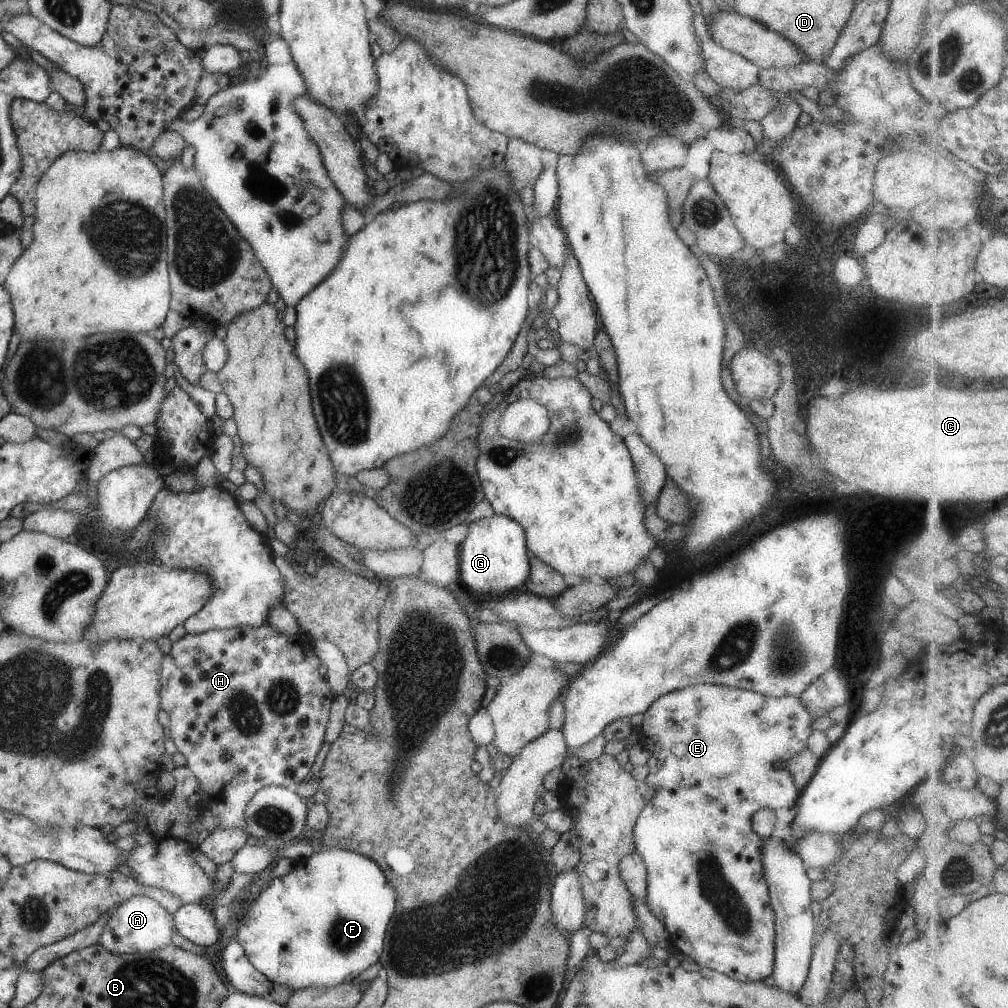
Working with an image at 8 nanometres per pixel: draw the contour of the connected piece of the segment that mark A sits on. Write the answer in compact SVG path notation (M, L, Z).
M134 895L120 903L120 906L110 914L108 922L100 936L99 944L108 952L116 954L147 953L160 950L172 943L174 918L157 900L144 895Z

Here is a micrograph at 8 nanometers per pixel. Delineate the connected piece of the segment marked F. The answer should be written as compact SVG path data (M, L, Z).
M317 845L312 856L296 862L295 867L288 874L279 878L275 877L260 892L258 898L248 906L244 918L236 924L237 932L234 934L234 938L244 947L246 956L250 959L252 966L255 966L256 970L264 974L274 985L289 986L294 990L308 987L338 986L338 984L352 982L364 970L380 960L380 954L382 954L382 948L384 948L384 940L386 940L384 934L386 934L386 928L388 928L388 918L392 918L392 914L394 914L396 898L398 898L397 889L390 884L386 874L382 872L376 861L354 851L339 849L334 846L328 848Z

